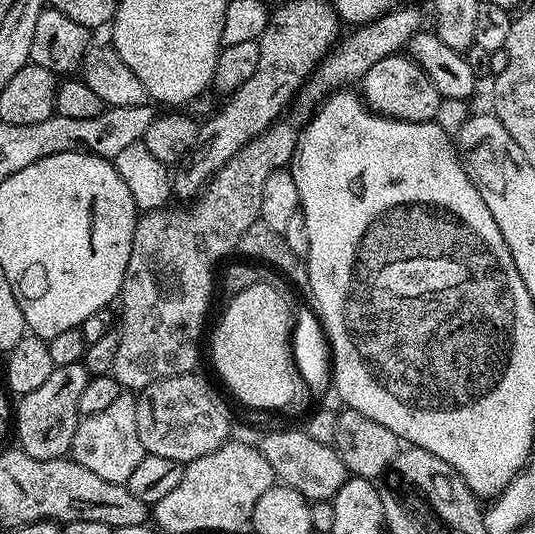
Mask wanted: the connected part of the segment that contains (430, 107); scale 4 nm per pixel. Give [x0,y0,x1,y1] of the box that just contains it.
[359,53,442,123]

